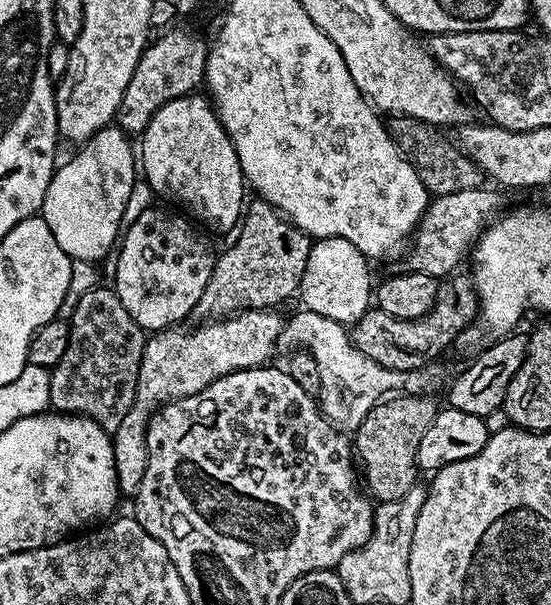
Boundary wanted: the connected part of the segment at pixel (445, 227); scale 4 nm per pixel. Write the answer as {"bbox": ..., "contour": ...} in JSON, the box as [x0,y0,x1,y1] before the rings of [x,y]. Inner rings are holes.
{"bbox":[406,189,500,280],"contour":[[[487,189],[449,192],[432,197],[428,201],[423,219],[415,227],[414,235],[409,242],[411,251],[407,254],[406,269],[410,273],[443,280],[458,271],[455,269],[462,264],[463,257],[472,253],[475,243],[479,241],[479,235],[496,221],[500,213],[498,196]]]}

